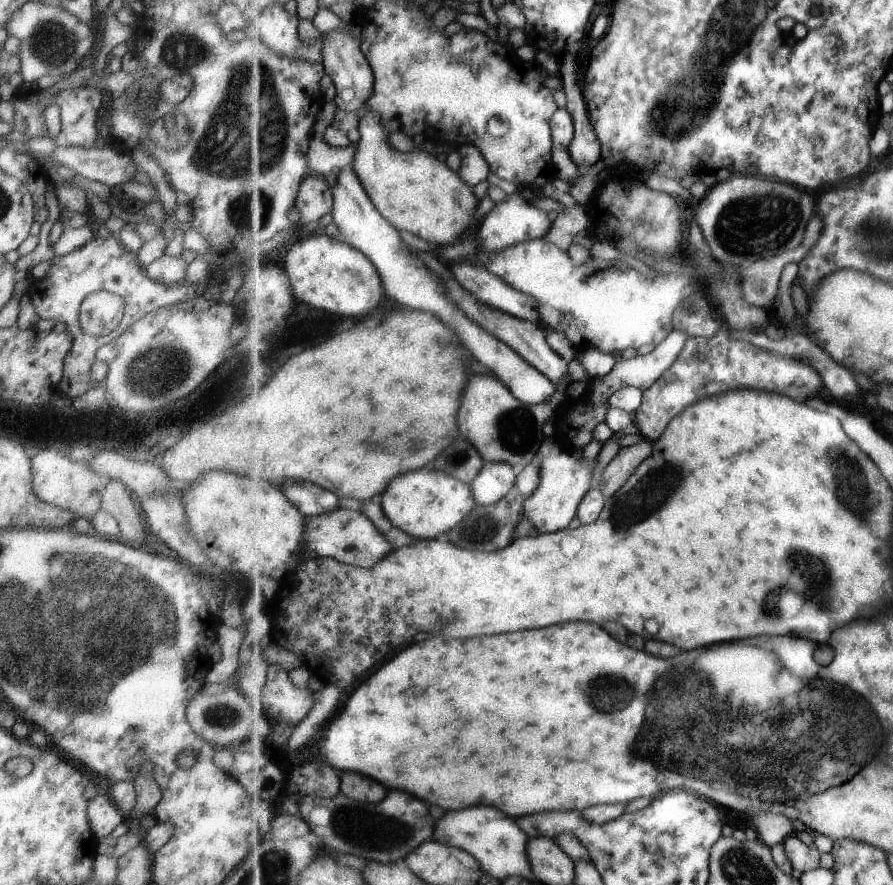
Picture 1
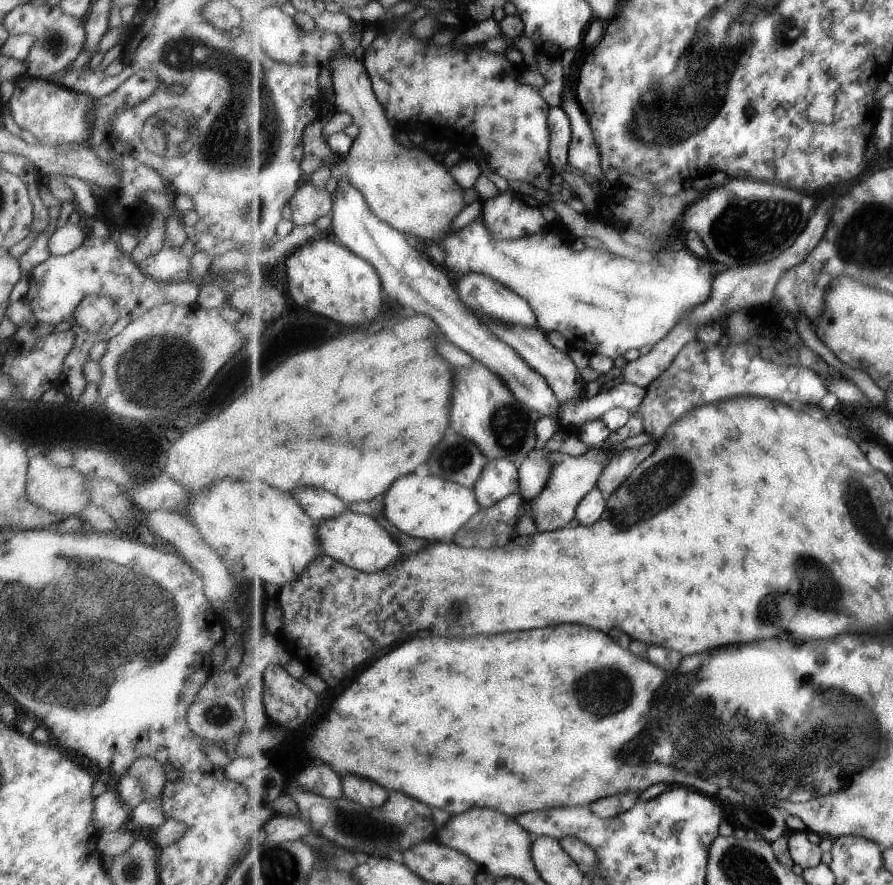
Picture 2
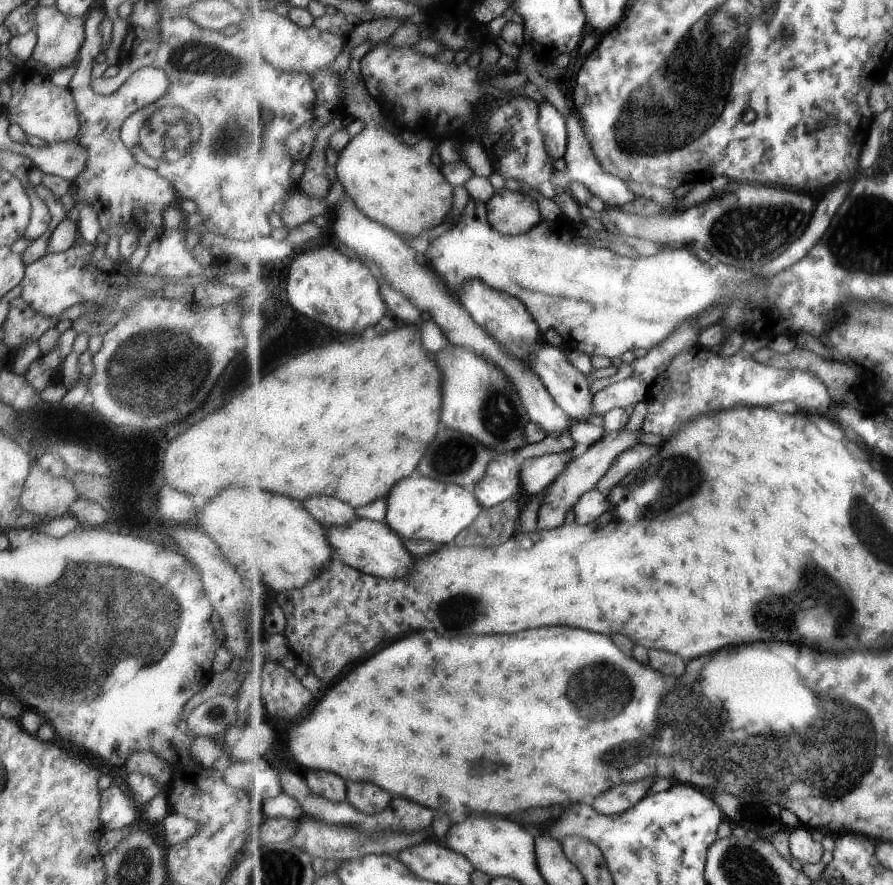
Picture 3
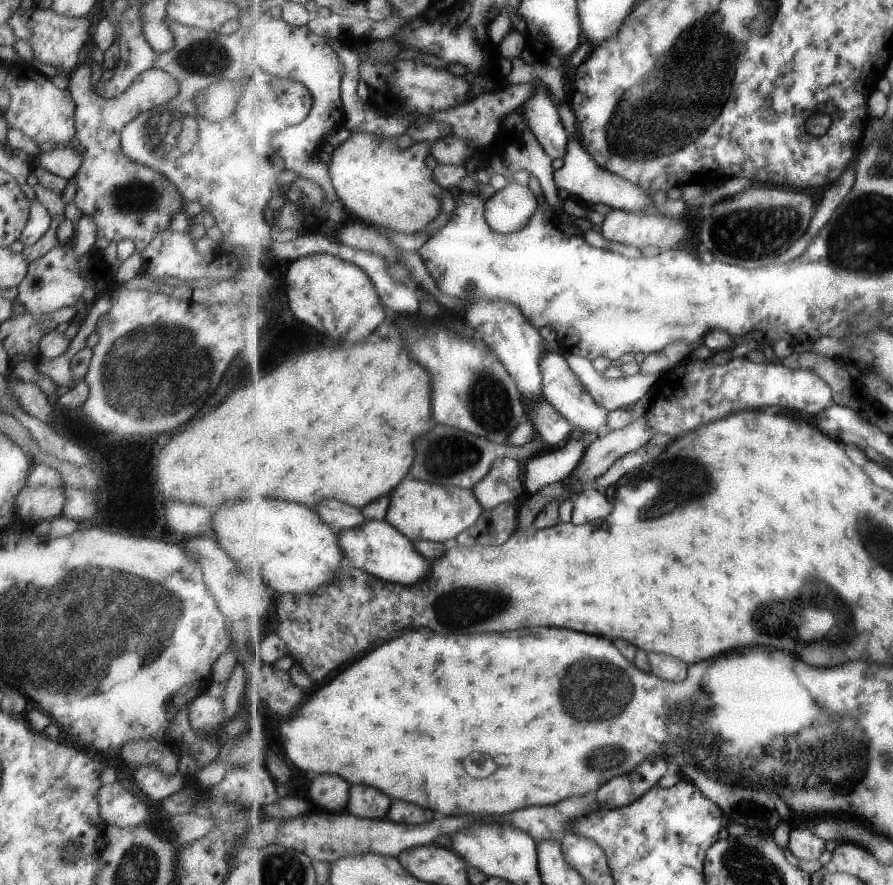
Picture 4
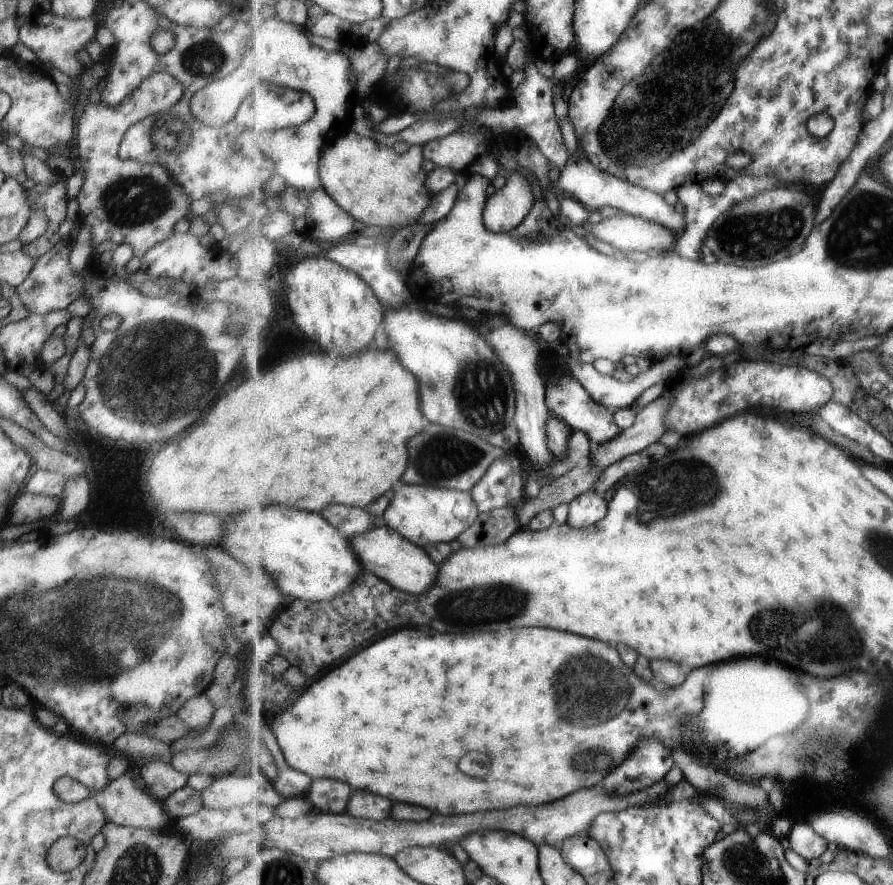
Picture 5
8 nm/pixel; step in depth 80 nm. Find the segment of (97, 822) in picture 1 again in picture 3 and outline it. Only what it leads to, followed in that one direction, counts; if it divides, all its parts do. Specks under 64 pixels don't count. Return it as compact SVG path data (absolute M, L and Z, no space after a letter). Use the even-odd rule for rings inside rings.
M109 785L99 793L99 796L98 819L103 832L124 827L130 828L135 820L139 820L139 807L133 805L130 796L117 786Z

